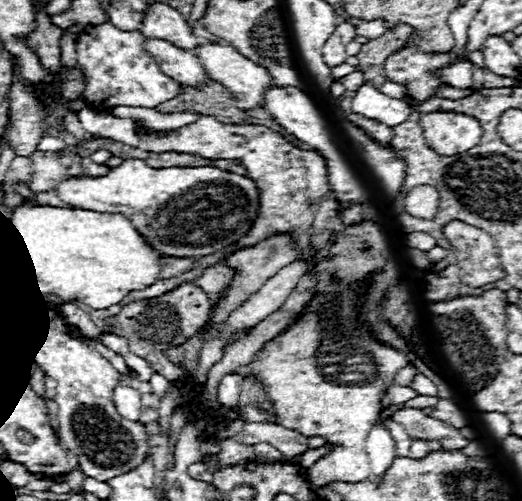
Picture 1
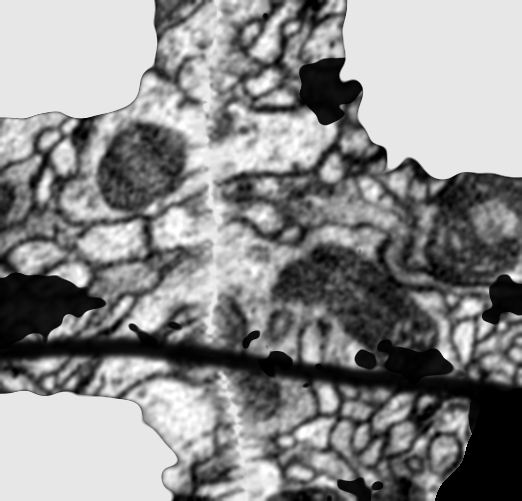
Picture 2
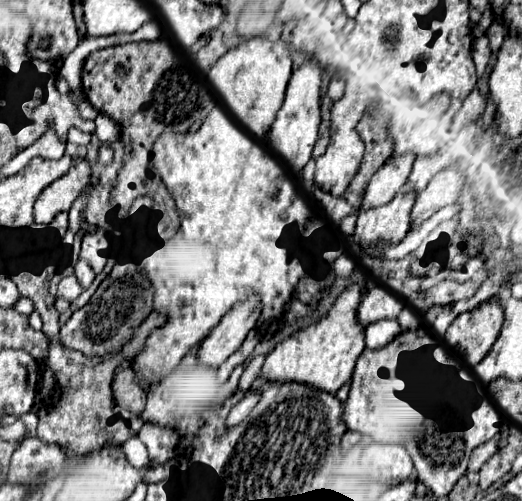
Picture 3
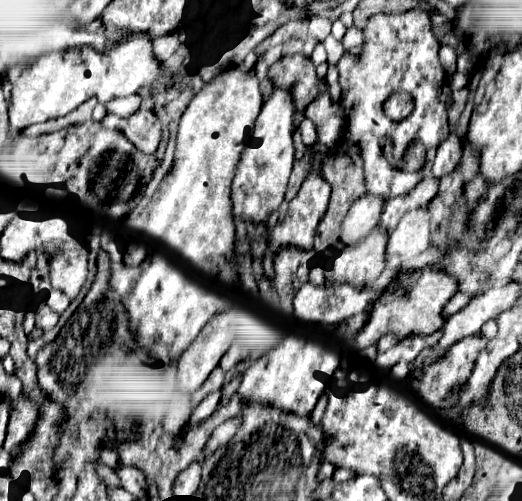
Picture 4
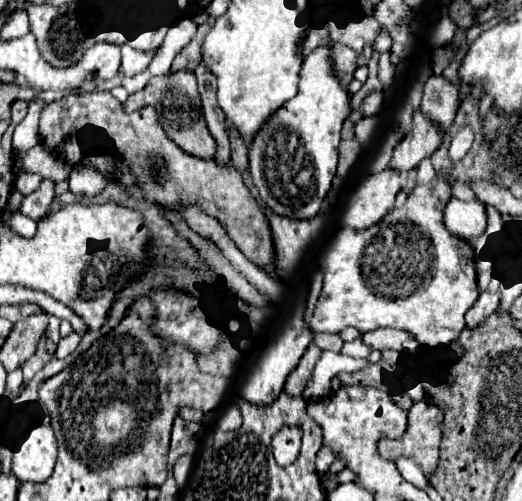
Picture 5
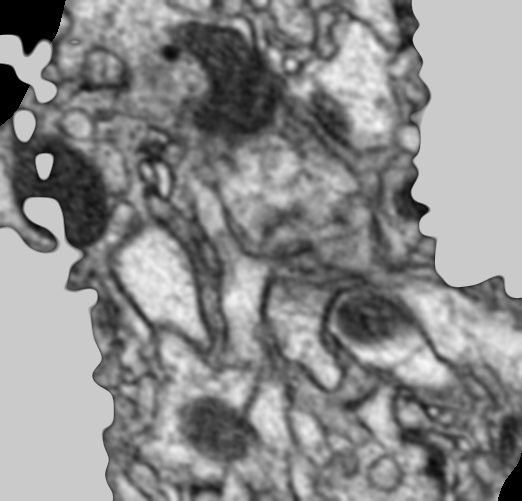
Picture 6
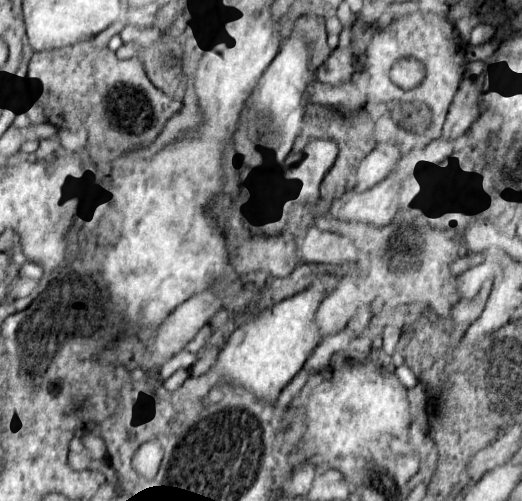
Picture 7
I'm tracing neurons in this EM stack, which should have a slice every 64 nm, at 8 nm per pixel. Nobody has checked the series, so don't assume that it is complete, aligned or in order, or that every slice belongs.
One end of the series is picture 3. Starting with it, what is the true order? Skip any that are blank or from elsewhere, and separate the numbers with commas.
3, 4, 7, 6, 5, 1, 2

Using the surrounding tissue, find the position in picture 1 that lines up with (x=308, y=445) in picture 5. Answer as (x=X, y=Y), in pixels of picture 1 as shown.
(x=451, y=111)

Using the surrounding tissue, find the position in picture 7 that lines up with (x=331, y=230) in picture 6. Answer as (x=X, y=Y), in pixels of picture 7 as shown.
(x=183, y=187)

